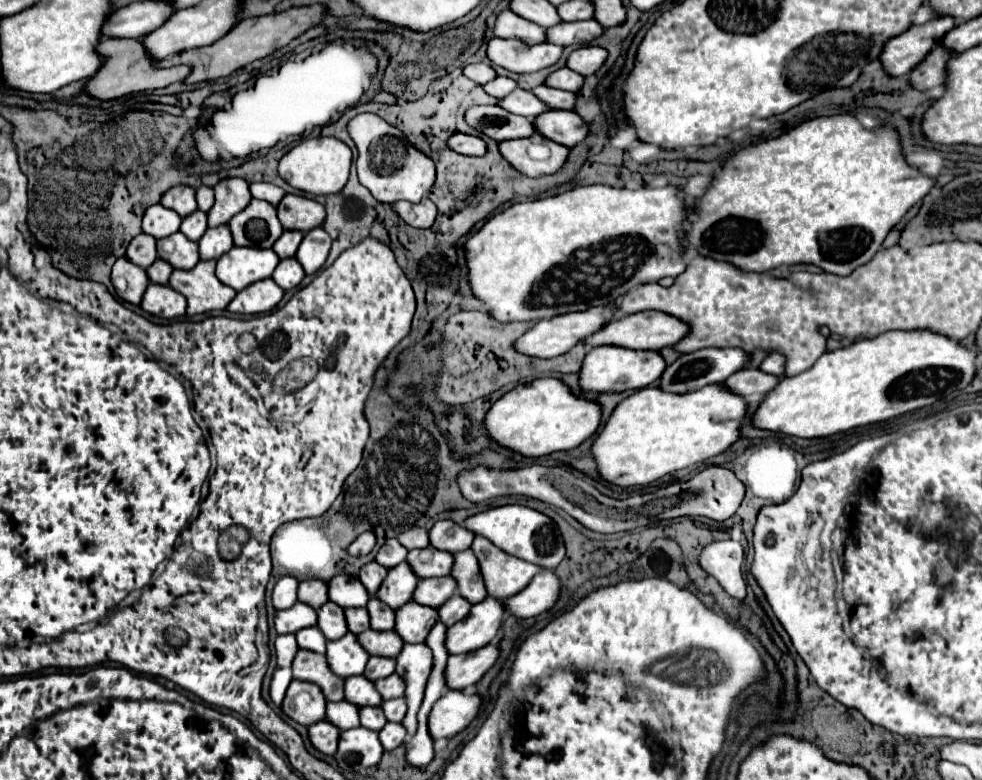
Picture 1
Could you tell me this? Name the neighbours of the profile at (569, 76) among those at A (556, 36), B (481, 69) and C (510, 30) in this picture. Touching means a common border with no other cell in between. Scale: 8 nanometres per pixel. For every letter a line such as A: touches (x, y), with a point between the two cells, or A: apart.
A: apart
B: apart
C: apart

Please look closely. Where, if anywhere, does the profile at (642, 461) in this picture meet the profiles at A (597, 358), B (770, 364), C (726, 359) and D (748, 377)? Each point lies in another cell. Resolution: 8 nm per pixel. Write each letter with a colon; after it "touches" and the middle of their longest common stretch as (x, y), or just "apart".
A: touches (643, 388)
B: apart
C: touches (687, 392)
D: touches (731, 391)

